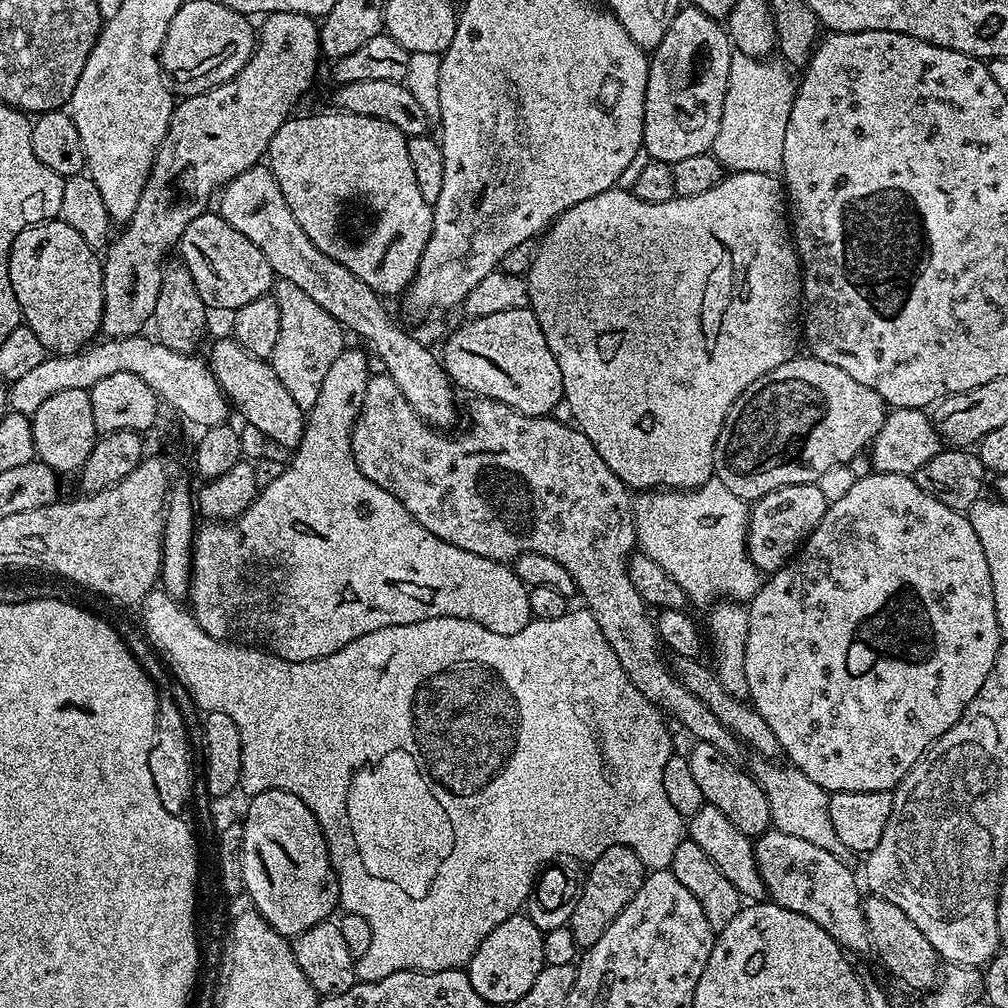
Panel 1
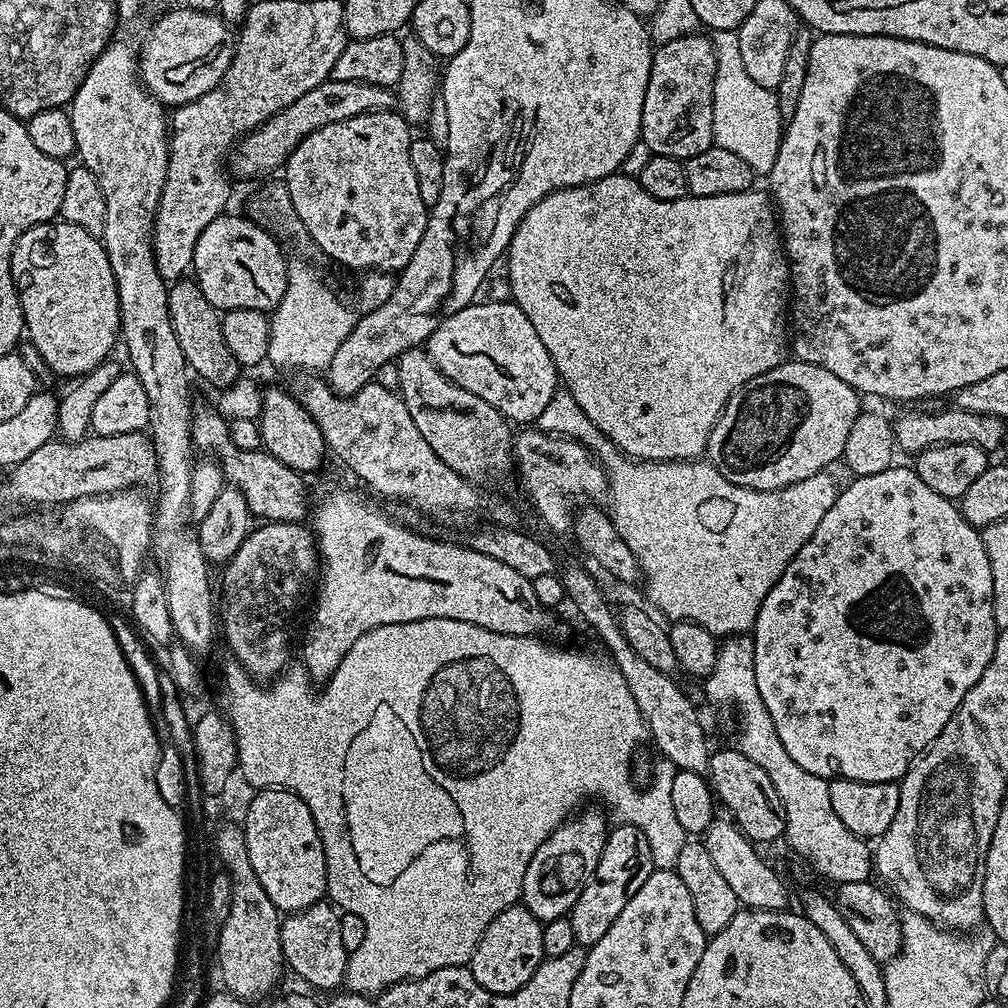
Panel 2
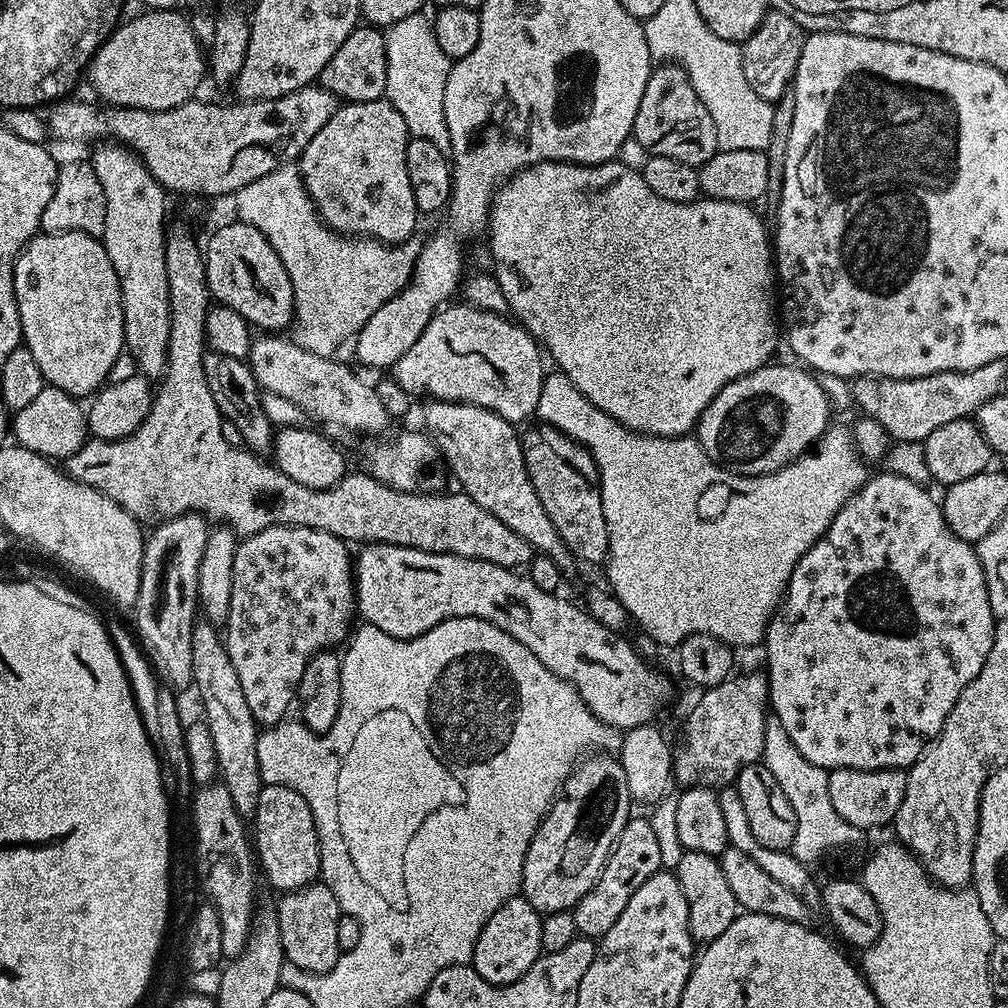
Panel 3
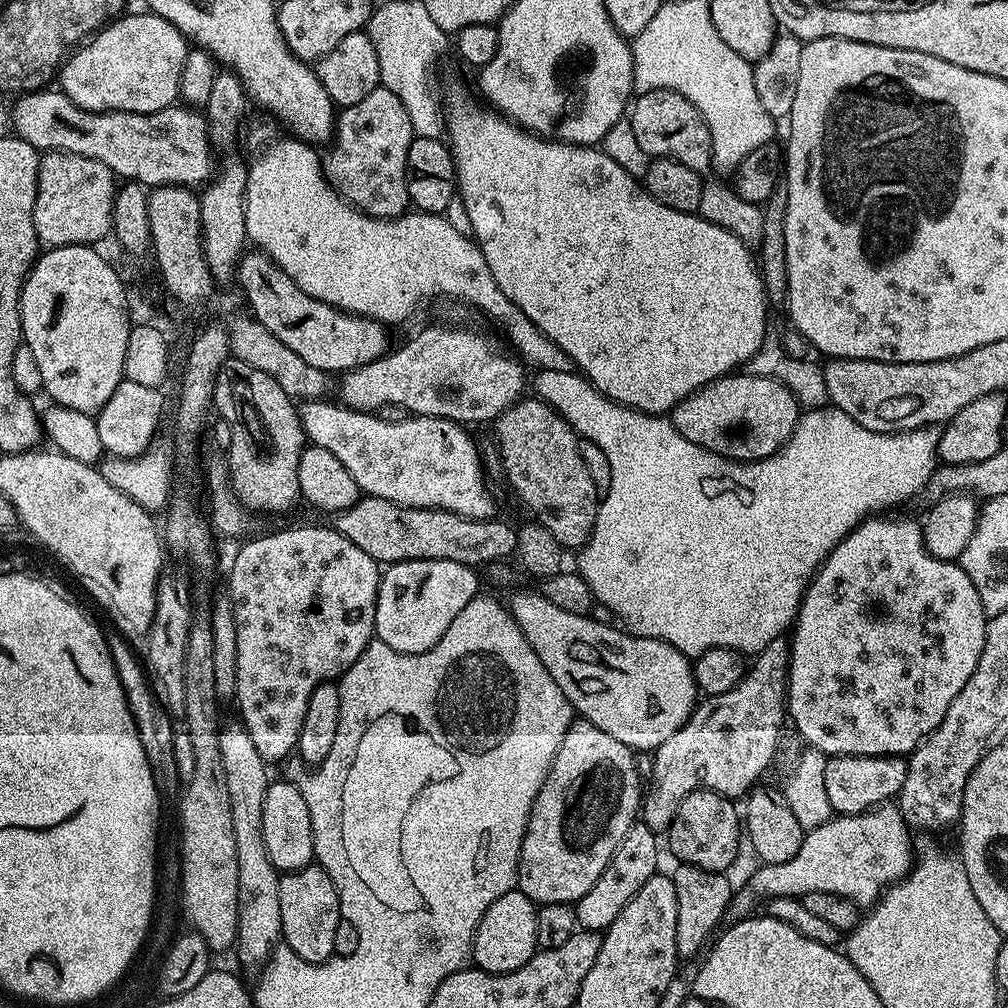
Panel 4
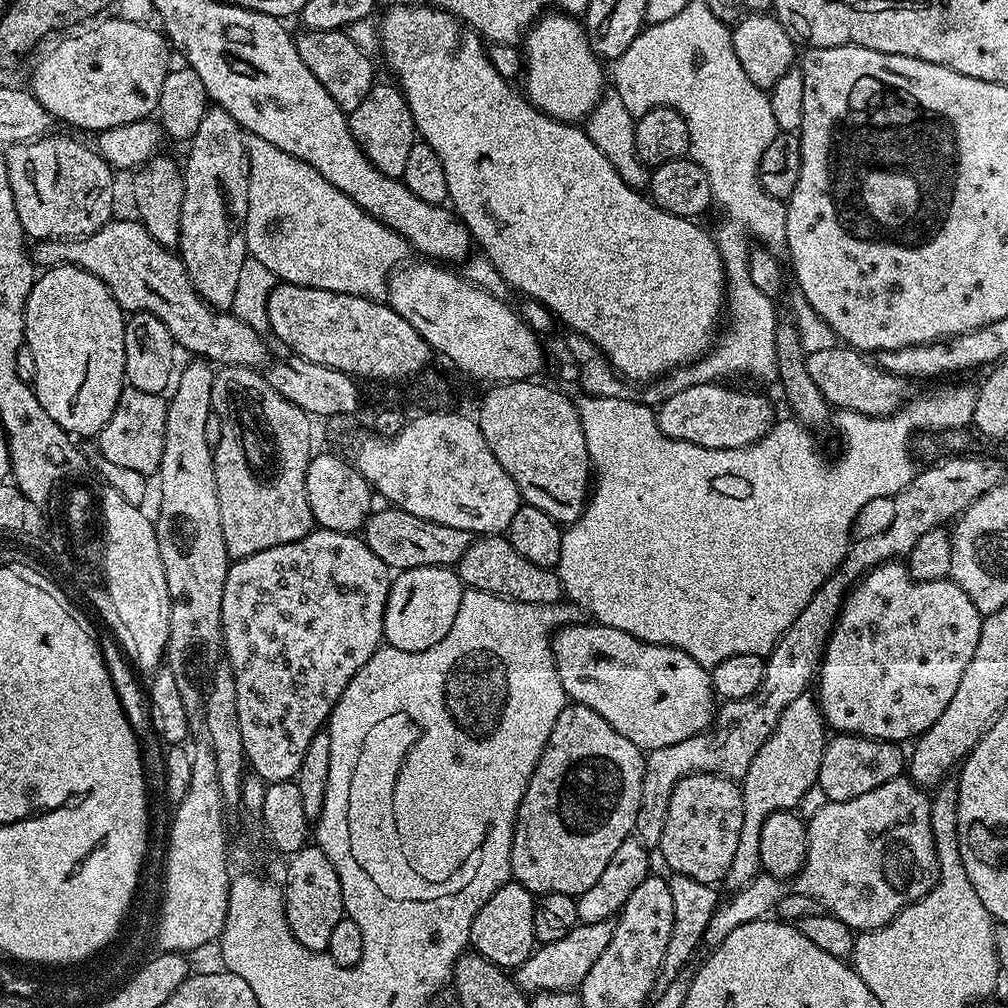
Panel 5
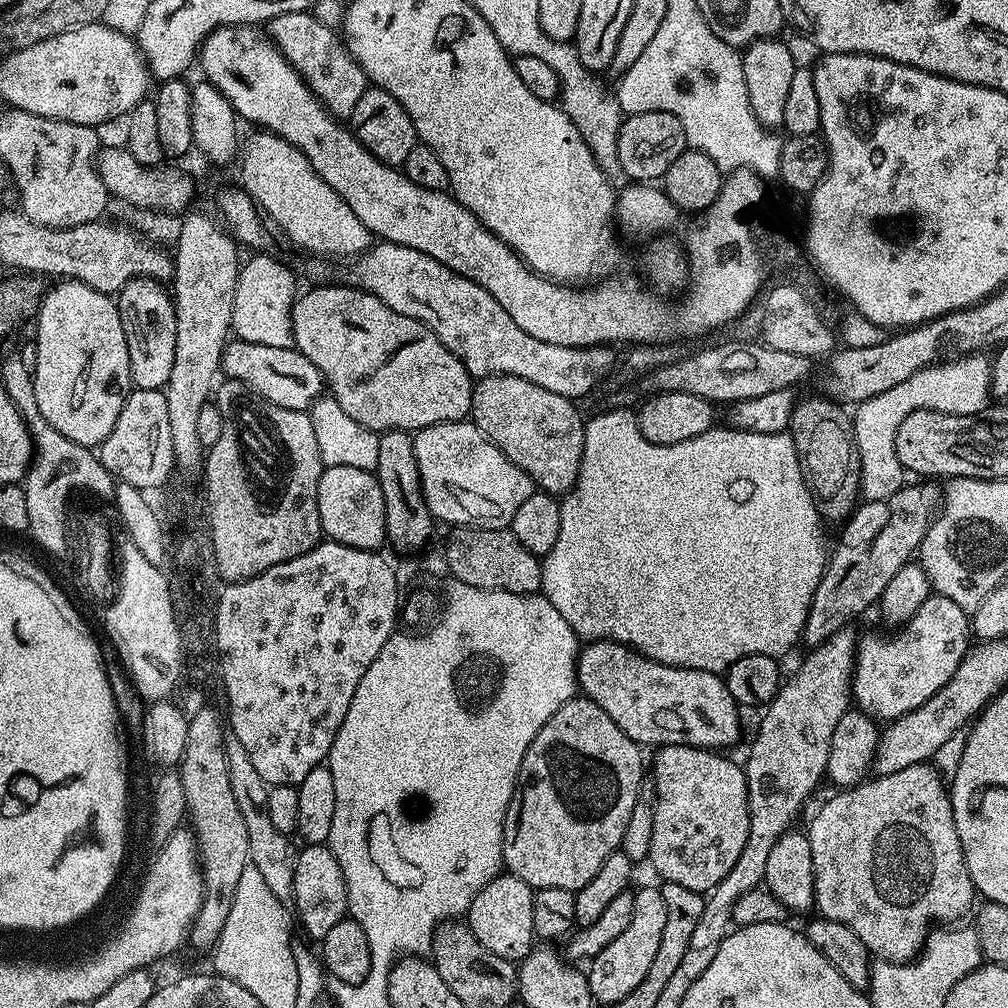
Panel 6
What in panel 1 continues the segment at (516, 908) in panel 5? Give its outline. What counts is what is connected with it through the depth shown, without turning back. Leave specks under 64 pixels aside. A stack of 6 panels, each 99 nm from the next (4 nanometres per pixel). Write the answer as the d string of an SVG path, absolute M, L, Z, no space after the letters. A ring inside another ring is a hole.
M517 914L506 918L486 938L482 938L482 946L474 950L474 958L466 966L470 986L478 990L478 994L486 1002L494 1006L511 1006L534 986L534 978L544 969L544 955L542 954L542 942L544 933L526 914Z

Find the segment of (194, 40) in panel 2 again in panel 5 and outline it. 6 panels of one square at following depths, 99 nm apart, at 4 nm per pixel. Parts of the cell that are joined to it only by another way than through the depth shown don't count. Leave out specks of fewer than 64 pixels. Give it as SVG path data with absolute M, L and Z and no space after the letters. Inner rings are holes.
M114 18L114 20L104 20L101 19L99 23L101 22L100 25L97 26L97 28L92 28L89 30L89 32L80 32L77 31L75 34L77 36L72 36L69 38L69 40L64 40L61 42L60 45L57 46L57 48L52 48L49 50L48 53L45 54L44 57L41 58L40 61L37 62L36 64L36 69L33 70L32 72L32 85L30 85L30 91L33 96L36 96L40 102L45 104L45 106L48 107L49 112L52 113L53 117L57 121L60 120L65 120L66 123L68 124L74 124L78 128L89 128L90 131L92 131L92 134L99 134L101 132L105 132L107 128L113 128L114 126L122 126L123 124L129 124L130 122L134 122L135 120L146 120L149 119L159 109L160 106L160 99L162 98L162 84L166 82L166 78L168 77L169 71L170 71L170 63L168 64L168 44L169 41L166 39L165 33L161 31L159 27L156 28L151 28L152 24L151 23L140 23L138 21L126 21L121 18Z

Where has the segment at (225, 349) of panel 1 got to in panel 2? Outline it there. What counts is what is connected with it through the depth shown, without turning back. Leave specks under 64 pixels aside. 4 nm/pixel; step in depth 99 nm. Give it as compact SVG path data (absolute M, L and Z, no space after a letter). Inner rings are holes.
M280 388L263 389L263 408L258 419L262 448L265 453L278 462L290 466L295 472L309 474L316 472L324 464L326 445L318 422L297 401L291 391Z

